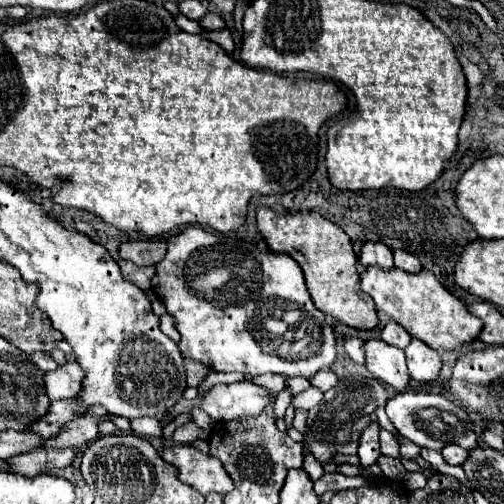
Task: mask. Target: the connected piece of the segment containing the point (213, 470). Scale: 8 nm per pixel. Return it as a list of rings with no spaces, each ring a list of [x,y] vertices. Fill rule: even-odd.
[[[190,444],[170,446],[162,452],[162,458],[176,466],[178,478],[188,486],[196,488],[200,494],[228,494],[234,488],[234,482],[226,474],[222,462]]]

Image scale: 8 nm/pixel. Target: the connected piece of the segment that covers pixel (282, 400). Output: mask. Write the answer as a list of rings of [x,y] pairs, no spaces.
[[[286,386],[286,388],[280,390],[278,396],[276,396],[276,404],[274,404],[274,408],[276,408],[276,418],[282,418],[282,416],[284,416],[286,408],[290,406],[290,400],[292,400],[292,390],[290,390],[290,386]]]

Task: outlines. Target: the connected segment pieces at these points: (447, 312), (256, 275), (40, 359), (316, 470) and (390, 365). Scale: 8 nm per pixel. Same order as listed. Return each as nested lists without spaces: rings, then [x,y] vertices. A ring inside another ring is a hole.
[[[370,266],[370,270],[360,272],[360,288],[372,296],[378,310],[386,312],[394,322],[404,326],[412,338],[422,340],[430,348],[458,348],[478,338],[482,330],[482,320],[470,314],[466,304],[452,296],[426,268],[418,274],[406,274],[398,268],[378,270],[378,266]]]
[[[188,226],[168,238],[166,256],[156,264],[152,290],[176,322],[176,330],[182,336],[178,346],[184,358],[194,358],[210,370],[240,372],[244,376],[250,374],[252,378],[268,372],[282,374],[286,378],[312,378],[318,370],[332,366],[338,356],[334,326],[326,322],[326,314],[316,310],[312,304],[302,268],[294,258],[272,250],[260,250],[256,244],[246,240],[224,240],[224,236],[226,234]]]
[[[42,352],[32,354],[32,360],[34,360],[34,364],[36,364],[42,372],[50,372],[50,370],[56,370],[56,368],[58,368],[58,362],[52,360],[48,354],[42,354]]]
[[[306,454],[306,456],[304,456],[304,470],[308,472],[308,476],[310,476],[310,480],[312,480],[312,482],[316,482],[318,478],[322,478],[322,474],[324,474],[322,464],[320,464],[320,462],[316,462],[316,460],[314,460],[314,456],[310,456],[310,454]]]
[[[368,340],[366,342],[366,368],[370,374],[398,392],[408,390],[410,374],[404,358],[404,350],[386,344],[384,340]]]

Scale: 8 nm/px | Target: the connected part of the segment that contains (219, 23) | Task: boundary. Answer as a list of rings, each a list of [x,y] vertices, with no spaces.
[[[206,12],[198,22],[200,22],[200,26],[206,30],[204,34],[208,34],[210,30],[220,30],[220,28],[226,26],[224,20],[222,20],[218,14],[214,14],[214,12]]]

